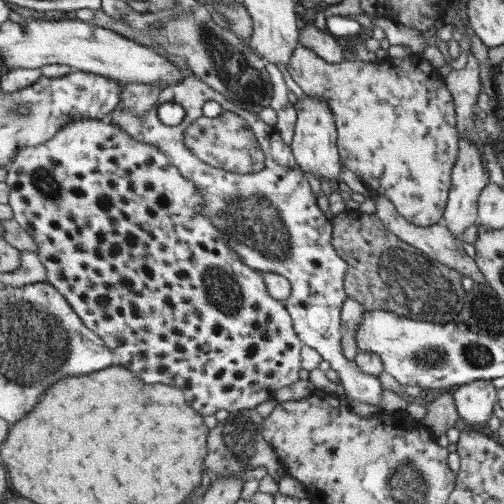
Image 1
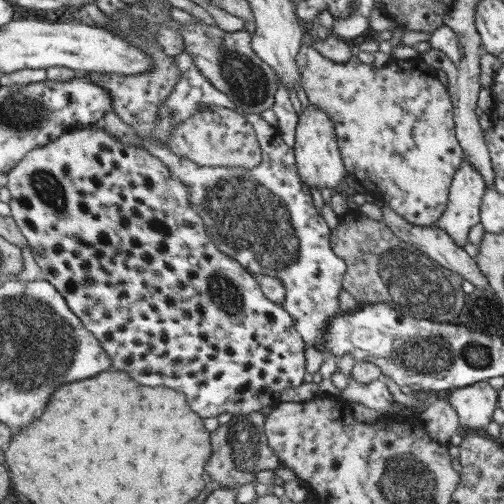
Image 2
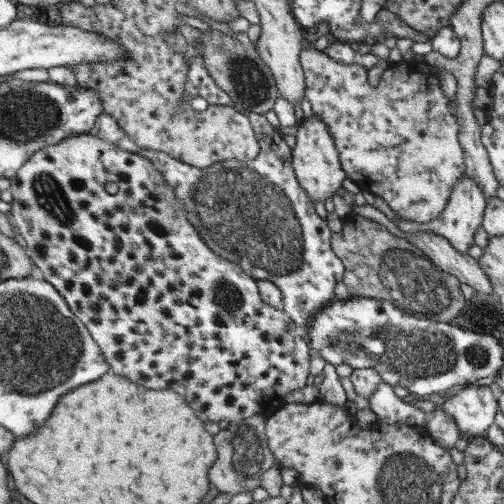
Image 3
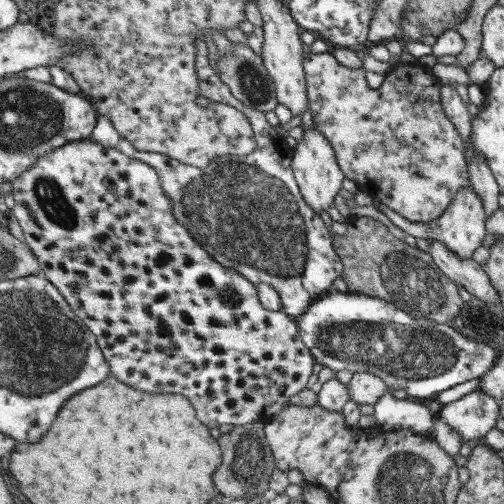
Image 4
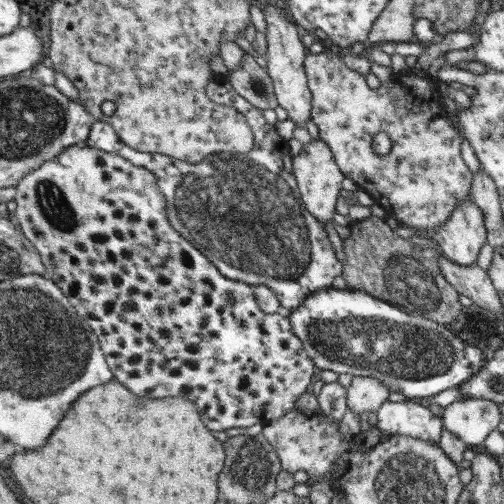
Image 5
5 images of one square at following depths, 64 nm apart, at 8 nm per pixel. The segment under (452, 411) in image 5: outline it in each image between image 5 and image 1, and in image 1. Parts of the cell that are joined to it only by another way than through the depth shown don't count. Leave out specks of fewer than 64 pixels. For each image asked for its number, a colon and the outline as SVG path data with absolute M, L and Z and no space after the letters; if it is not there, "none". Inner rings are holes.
1: M477 380L469 382L469 386L453 388L451 394L453 404L459 412L461 426L483 430L497 400L497 390L493 388L493 384L489 380Z
2: M477 382L475 386L453 390L445 394L445 398L459 416L461 432L469 434L483 434L497 406L497 390L493 390L487 382Z
3: M467 386L467 388L459 390L457 394L453 394L451 398L443 400L441 408L445 410L447 416L453 418L453 422L457 424L463 438L483 438L487 428L493 424L493 416L499 412L497 392L491 388L485 388L485 386Z
4: M473 390L459 400L441 406L439 416L463 438L463 442L483 440L485 434L495 428L495 420L501 416L497 402L499 400L487 392Z

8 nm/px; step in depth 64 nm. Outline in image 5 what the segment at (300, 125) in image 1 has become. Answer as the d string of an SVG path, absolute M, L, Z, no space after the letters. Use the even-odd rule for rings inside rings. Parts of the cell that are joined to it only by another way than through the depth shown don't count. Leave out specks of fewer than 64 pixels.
M313 140L313 142L305 144L305 146L303 146L303 152L301 152L297 158L293 158L293 170L295 170L297 182L299 182L299 186L301 186L301 196L303 196L305 204L307 204L309 212L315 214L315 216L319 218L319 222L323 222L323 226L325 226L329 220L331 220L331 224L335 226L335 222L333 222L333 214L335 214L337 198L343 196L343 190L341 190L343 186L341 186L341 184L343 184L343 180L345 180L345 172L341 172L341 168L337 166L337 158L335 158L333 150L329 148L329 144L323 142L323 140Z

